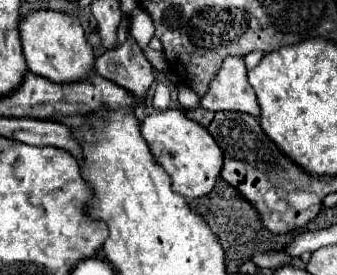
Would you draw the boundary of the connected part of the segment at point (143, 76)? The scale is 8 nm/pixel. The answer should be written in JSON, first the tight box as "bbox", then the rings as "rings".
{"bbox":[96,31,156,101],"rings":[[[130,31],[126,41],[116,51],[106,51],[96,59],[96,73],[114,83],[120,83],[136,99],[142,101],[150,85],[156,81],[150,61]]]}

